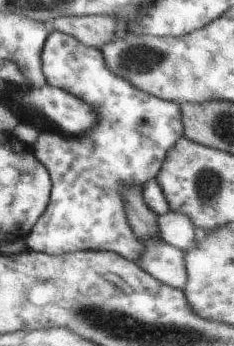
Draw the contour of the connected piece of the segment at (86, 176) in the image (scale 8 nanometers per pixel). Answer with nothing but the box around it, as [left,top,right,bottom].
[27,30,185,266]

